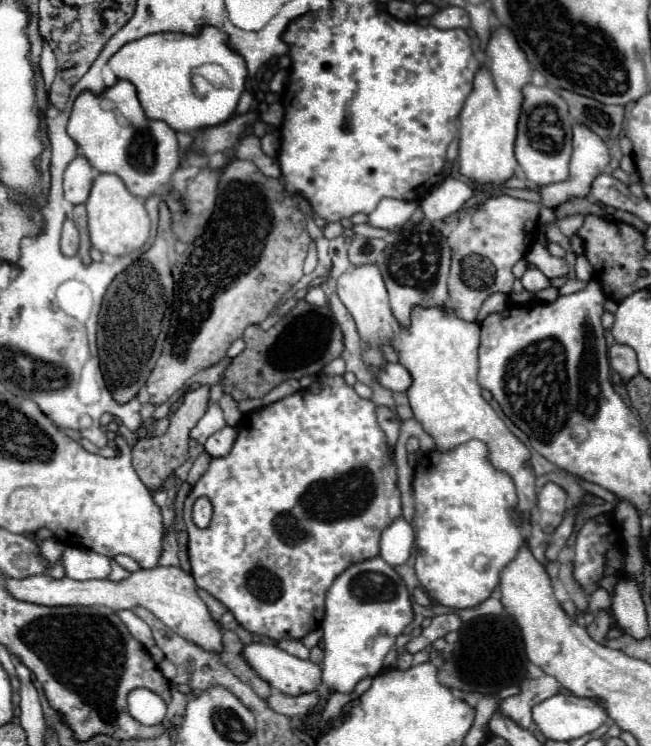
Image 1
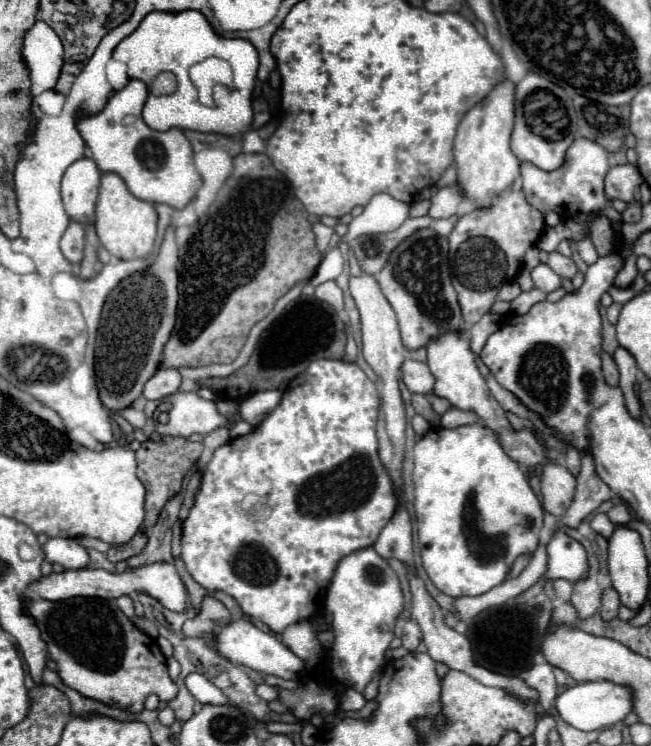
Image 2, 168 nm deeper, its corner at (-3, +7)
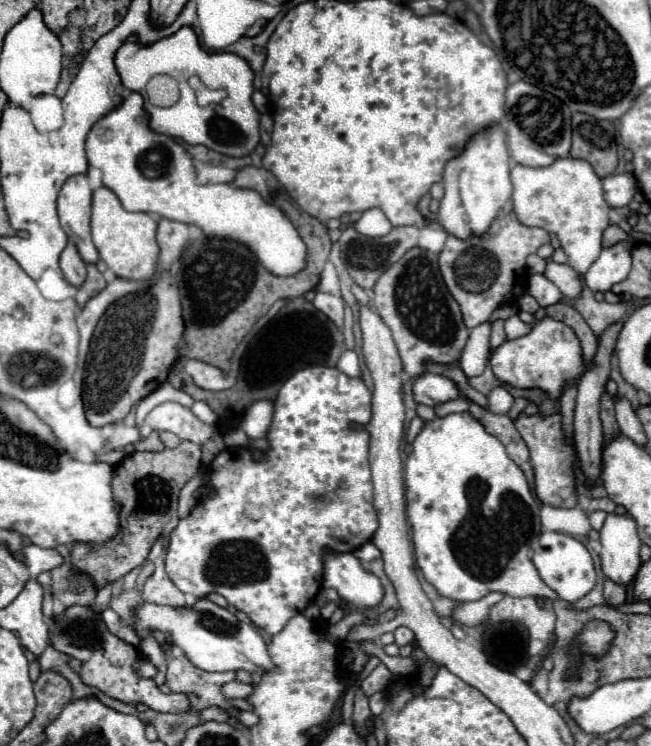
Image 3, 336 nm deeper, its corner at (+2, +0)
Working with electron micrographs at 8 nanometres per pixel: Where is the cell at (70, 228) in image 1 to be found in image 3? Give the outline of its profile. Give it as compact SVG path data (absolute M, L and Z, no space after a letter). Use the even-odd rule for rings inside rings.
M69 241L67 247L63 249L61 259L59 259L59 265L61 265L61 271L63 271L65 279L67 279L71 285L79 287L79 285L85 281L85 275L87 275L87 271L85 271L85 261L81 259L77 247L75 247L71 241Z

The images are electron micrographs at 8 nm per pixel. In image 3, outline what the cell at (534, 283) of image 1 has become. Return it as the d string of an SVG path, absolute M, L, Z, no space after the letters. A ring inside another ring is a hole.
M529 275L527 281L527 293L537 299L541 307L549 307L557 301L561 301L561 291L545 277L545 275Z

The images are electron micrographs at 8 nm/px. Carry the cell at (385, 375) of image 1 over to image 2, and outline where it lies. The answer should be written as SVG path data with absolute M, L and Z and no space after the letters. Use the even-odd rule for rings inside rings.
M406 360L402 364L402 380L410 392L416 394L430 394L434 390L434 376L424 362Z

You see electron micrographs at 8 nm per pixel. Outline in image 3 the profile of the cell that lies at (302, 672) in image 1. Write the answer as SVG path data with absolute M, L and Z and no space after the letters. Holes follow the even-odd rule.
M199 599L197 603L185 609L143 603L137 609L135 627L141 637L145 637L151 631L169 633L169 639L173 641L173 645L177 645L189 657L189 661L203 671L241 671L243 669L249 673L263 675L275 669L275 663L271 661L267 653L267 645L259 635L259 631L249 623L241 623L233 613L229 613L227 609L207 599Z

